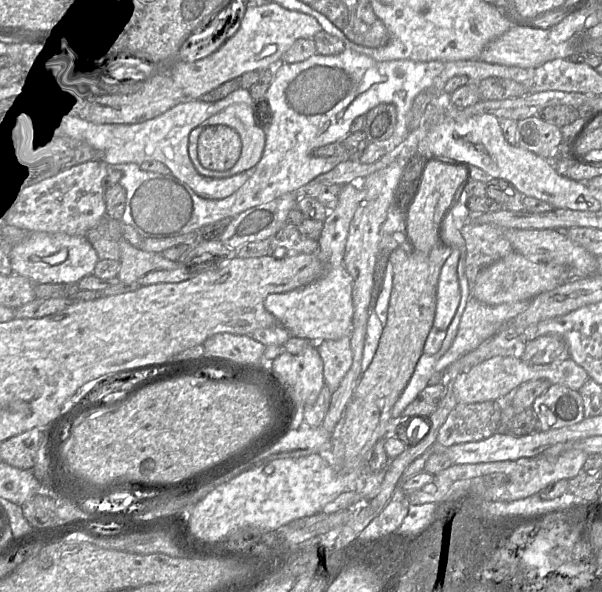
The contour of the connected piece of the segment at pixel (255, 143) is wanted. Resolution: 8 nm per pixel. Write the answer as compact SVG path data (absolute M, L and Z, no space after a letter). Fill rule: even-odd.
M235 103L229 105L219 113L209 117L205 121L203 121L200 125L194 128L189 136L189 156L196 167L196 169L205 176L213 177L213 178L227 178L238 173L241 173L245 170L250 169L251 167L255 167L260 161L266 143L266 131L264 128L264 124L268 124L270 122L268 119L264 119L263 116L257 114L255 105L246 104L246 103ZM216 124L227 124L234 127L240 135L242 141L242 152L240 158L236 162L236 164L225 171L214 171L205 168L202 164L199 164L199 156L198 156L198 140L201 134L201 129L203 127L208 127L210 125Z

